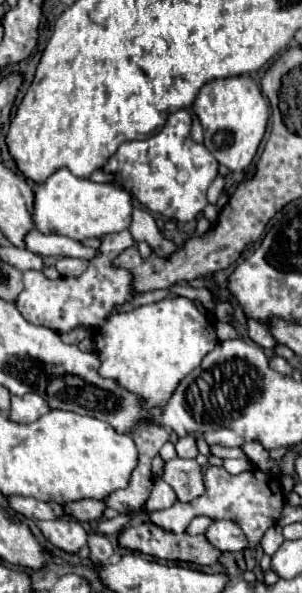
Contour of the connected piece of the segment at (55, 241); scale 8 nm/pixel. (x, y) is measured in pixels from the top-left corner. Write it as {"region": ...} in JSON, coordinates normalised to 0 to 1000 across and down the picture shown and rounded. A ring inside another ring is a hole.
{"region":[[[103,386],[83,396],[83,417],[142,433],[262,433],[301,440],[321,433],[328,420],[281,417],[268,406],[209,396],[142,396],[123,386]]]}

